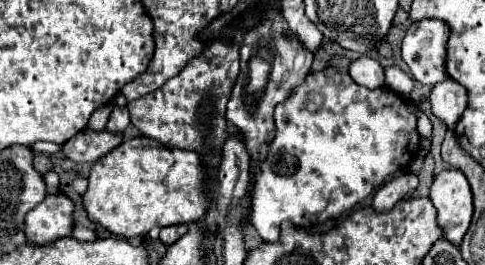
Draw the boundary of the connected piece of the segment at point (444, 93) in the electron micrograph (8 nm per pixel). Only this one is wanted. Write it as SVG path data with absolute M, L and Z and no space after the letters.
M448 78L432 88L430 104L432 104L432 114L444 120L446 126L452 130L462 118L462 112L466 110L468 104L466 88L462 88L462 84L458 84L456 80Z

